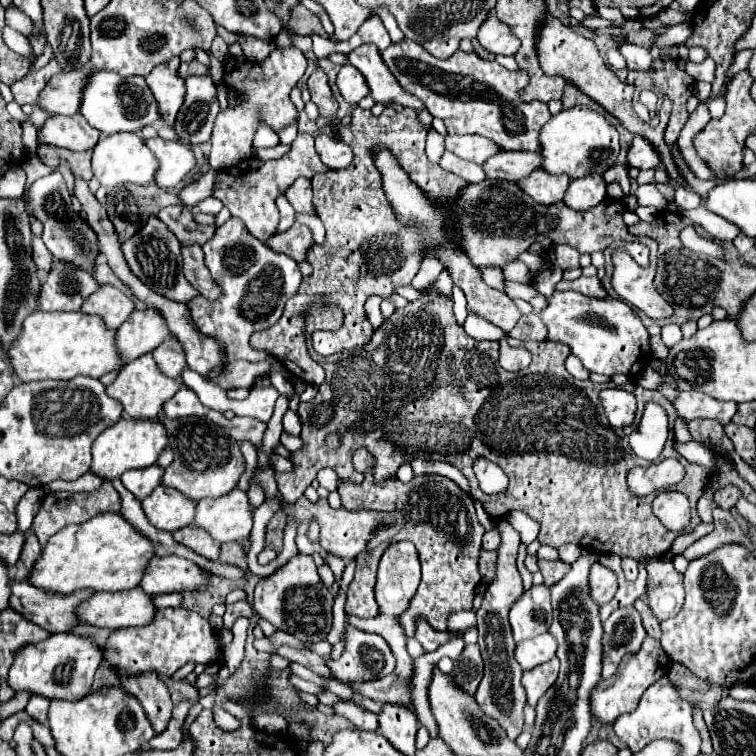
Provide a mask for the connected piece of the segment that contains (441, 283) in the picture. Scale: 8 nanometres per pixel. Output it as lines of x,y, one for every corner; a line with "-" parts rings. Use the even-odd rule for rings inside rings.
444,269
439,274
439,278
435,280
431,291
435,296
445,296
445,298
451,298
453,296
453,280
451,280
451,276
449,276
447,270

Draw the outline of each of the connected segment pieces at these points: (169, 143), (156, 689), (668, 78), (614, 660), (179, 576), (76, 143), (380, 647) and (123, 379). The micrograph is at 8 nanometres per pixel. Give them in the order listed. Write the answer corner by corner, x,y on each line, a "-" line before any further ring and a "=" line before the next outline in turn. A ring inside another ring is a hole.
151,138
145,140
149,150
153,150
153,156
159,160
159,168
155,174
155,182
161,188
175,188
181,184
181,180
195,168
195,156
189,146
175,142
175,140
163,140
163,138
=
153,672
139,674
135,678
125,678
121,682
125,690
141,702
155,734
161,734
167,728
171,720
171,710
173,710
173,702
165,682
=
655,60
651,70
647,74
643,72
629,72
626,83
636,87
633,97
633,104
639,103
639,94
642,89
647,89
650,85
658,92
667,96
673,102
669,126
665,130
665,142
671,146
677,142
681,128
685,126
689,114
687,114
687,100
693,96
695,90
695,80
685,72
683,60
=
633,606
617,608
603,622
603,678
611,678
627,652
637,652
647,638
641,616
=
153,556
147,566
139,586
147,594
167,594
181,590
195,590
205,586
205,574
189,560
179,556
=
81,114
75,116
49,116
39,128
39,144
67,148
73,152
91,150
99,140
99,130
93,130
=
347,624
345,642
347,648
343,656
339,660
325,662
337,680
355,684
377,680
393,672
395,658
381,636
355,630
351,624
=
145,354
133,362
129,362
125,368
119,370
119,376
115,378
113,384
107,386
107,394
121,402
123,412
129,414
131,418
145,418
145,420
155,420
161,414
163,404
183,386
181,378
167,378
161,374
157,368
155,360
151,354

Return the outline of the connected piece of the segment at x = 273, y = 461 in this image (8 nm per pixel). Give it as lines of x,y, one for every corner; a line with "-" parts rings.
271,452
271,454
269,454
269,468
277,470
277,472
287,472
287,470
293,470
291,462
289,462
287,458
281,458
281,456
277,456
275,452

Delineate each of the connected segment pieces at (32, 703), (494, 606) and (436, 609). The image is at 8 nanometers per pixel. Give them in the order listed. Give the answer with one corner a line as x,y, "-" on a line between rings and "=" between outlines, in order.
33,696
25,708
25,712
39,724
47,724
47,708
49,708
49,700
41,698
41,696
=
500,520
496,526
501,533
501,546
497,550
499,558
497,558
497,570
495,570
495,578
491,580
491,584
485,590
483,596
483,604
477,610
477,630
479,630
479,648
481,648
481,656
485,662
485,674
483,680
477,688
475,694
475,702
481,706
481,710
485,714
489,714
489,718
497,720
501,728
507,730
507,736
511,740
515,740
521,730
523,730
523,708
525,708
525,690
521,688
521,668
515,662
513,650
515,650
515,642
513,642
513,634
509,630
509,608
513,606
513,602
523,594
523,582
519,576
519,570
515,566
515,556
517,556
517,546
520,544
520,536
507,520
=
423,474
413,476
411,482
403,484
397,478
387,478
379,484
373,482
373,478
365,476
361,484
353,482
339,482
337,486
343,508
357,512
357,510
375,510
375,512
391,512
395,514
393,524
383,524
373,532
373,538
355,560
355,578
347,588
347,604
345,612
359,616
359,618
375,618
379,613
379,607
374,597
376,584
377,564
383,552
399,540
409,540
417,546
423,578
419,584
417,594
411,600
411,606
401,616
401,626
409,638
411,634
411,622
417,618
423,618
431,628
435,630
447,630
447,616
451,612
459,610
471,610
475,588
481,580
477,570
479,550
481,550
481,538
485,534
485,528
479,524
475,514
473,500
449,478
437,476
437,474

